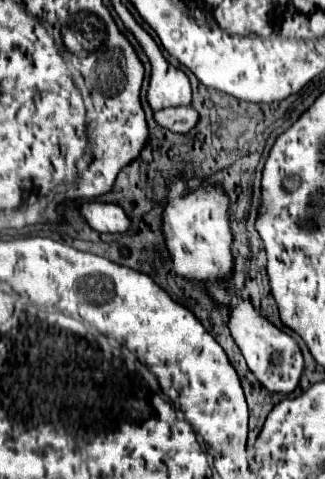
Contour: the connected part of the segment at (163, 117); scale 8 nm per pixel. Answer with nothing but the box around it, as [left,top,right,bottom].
[154,106,198,134]

